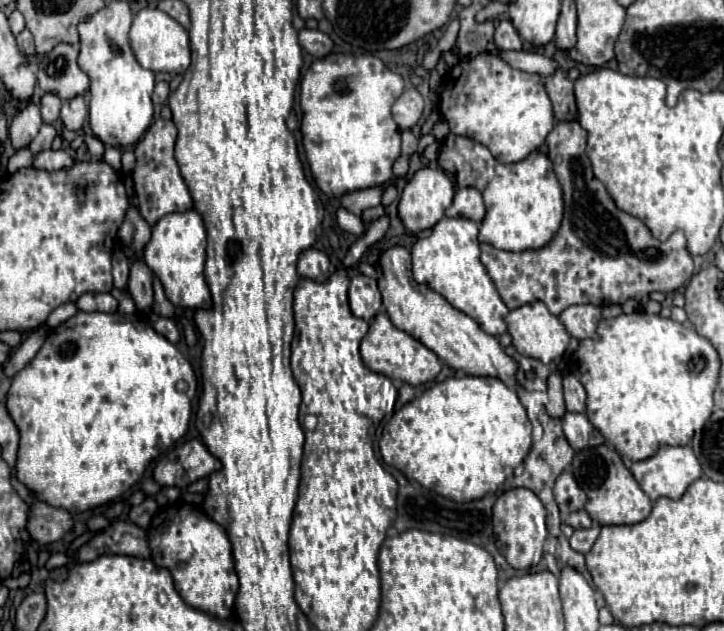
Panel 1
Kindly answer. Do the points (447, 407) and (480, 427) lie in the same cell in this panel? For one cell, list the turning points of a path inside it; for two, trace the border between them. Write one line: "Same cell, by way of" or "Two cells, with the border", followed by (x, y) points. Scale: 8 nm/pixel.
Same cell, by way of (479, 407)

